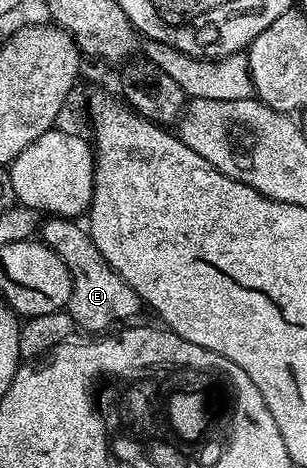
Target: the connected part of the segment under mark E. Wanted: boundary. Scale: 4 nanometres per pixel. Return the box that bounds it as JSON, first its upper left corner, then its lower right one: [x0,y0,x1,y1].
[41,216,141,334]

